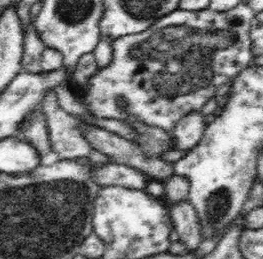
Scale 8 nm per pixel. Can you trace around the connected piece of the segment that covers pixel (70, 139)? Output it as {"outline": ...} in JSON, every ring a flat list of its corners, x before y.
{"outline":[[53,89,47,90,39,105,43,106,45,112,52,151,60,161,87,157,95,150,85,139,82,130,78,129,79,120,57,102]]}

